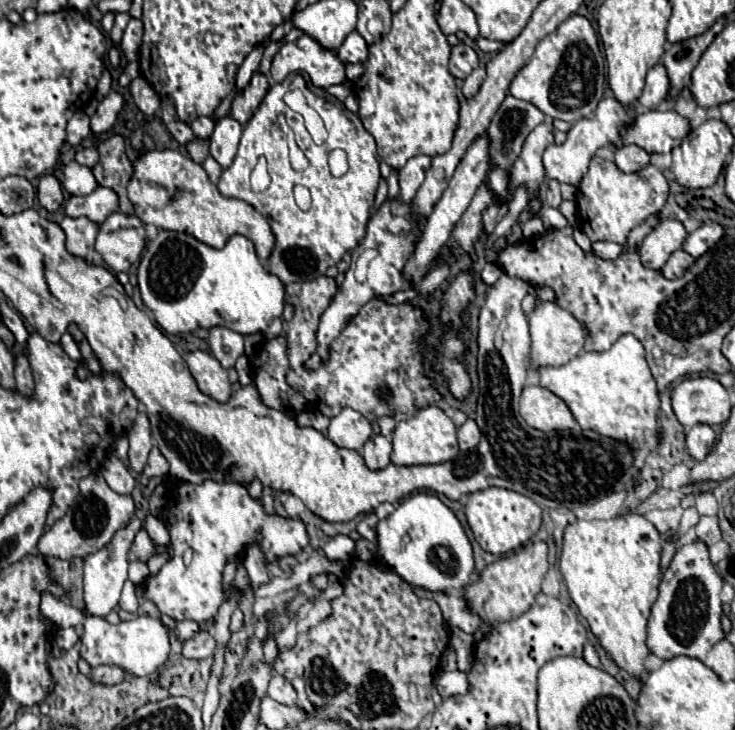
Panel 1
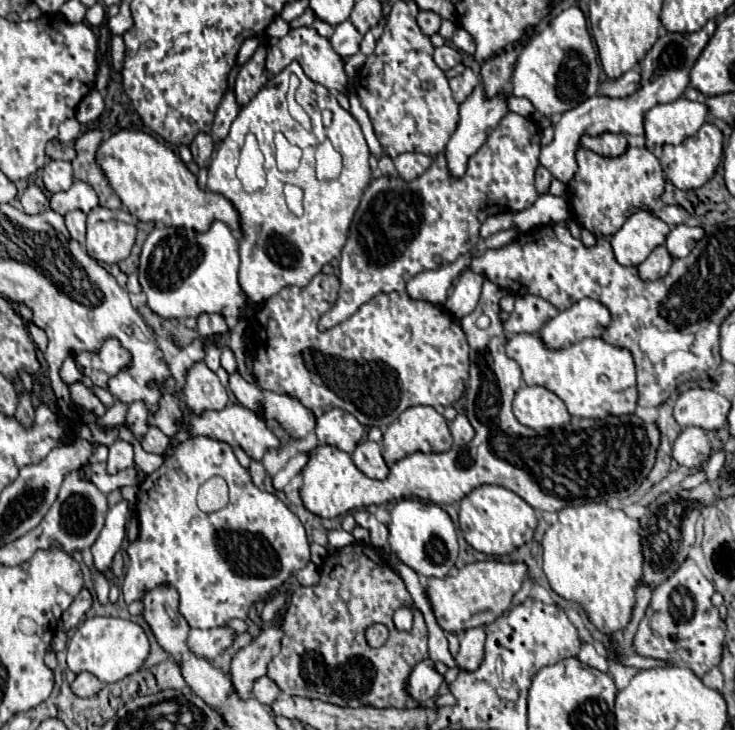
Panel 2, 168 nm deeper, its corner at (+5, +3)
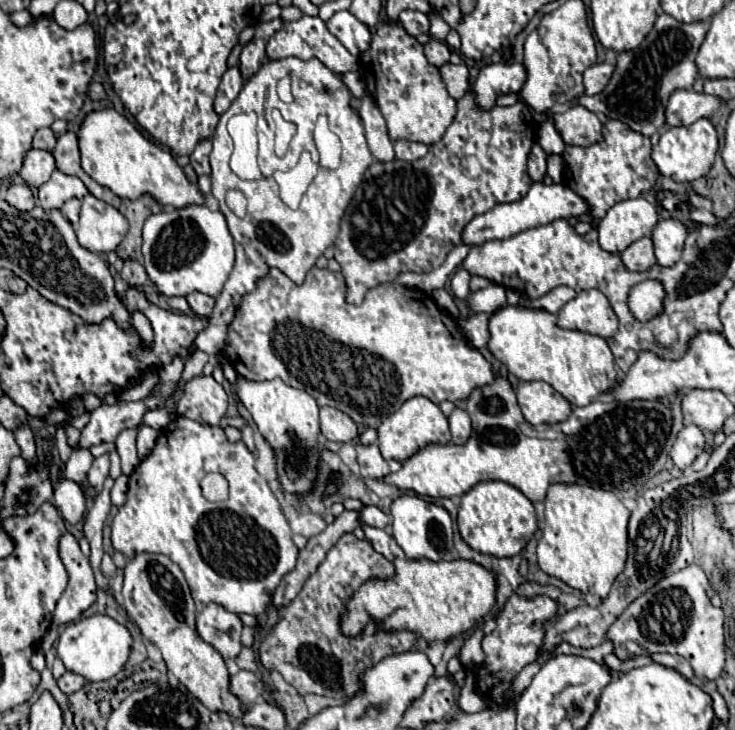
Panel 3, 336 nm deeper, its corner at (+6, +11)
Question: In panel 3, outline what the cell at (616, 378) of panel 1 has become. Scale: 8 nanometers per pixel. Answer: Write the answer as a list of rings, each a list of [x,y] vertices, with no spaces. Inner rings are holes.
[[[507,305],[493,311],[489,319],[489,353],[521,381],[545,381],[571,405],[587,405],[617,381],[617,367],[607,341],[597,335],[561,329],[557,317],[545,309]]]

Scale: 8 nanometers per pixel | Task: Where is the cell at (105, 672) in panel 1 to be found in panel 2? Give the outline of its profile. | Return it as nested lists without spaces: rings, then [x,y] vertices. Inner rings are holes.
[[[84,671],[76,677],[76,681],[72,683],[72,691],[78,695],[78,697],[90,697],[90,695],[96,695],[100,689],[104,687],[104,683],[94,677],[92,673]]]

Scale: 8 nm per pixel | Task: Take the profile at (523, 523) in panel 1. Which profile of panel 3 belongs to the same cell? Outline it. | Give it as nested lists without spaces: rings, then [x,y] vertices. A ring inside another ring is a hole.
[[[483,481],[461,497],[457,527],[471,549],[493,557],[513,557],[521,553],[537,531],[537,515],[531,501],[513,485],[503,481]]]

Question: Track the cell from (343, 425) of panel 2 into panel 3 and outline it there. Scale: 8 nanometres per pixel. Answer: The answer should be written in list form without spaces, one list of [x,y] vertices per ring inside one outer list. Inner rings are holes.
[[[321,407],[319,409],[319,423],[321,423],[321,433],[329,441],[339,441],[339,443],[353,443],[357,437],[357,425],[353,419],[339,409],[333,407]]]

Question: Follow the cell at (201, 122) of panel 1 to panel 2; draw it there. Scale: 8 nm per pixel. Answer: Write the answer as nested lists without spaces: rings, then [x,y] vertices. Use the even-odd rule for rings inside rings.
[[[198,133],[192,143],[190,143],[190,151],[194,155],[194,161],[200,165],[200,167],[208,167],[210,165],[210,157],[214,153],[214,143],[212,143],[212,137],[208,133]]]

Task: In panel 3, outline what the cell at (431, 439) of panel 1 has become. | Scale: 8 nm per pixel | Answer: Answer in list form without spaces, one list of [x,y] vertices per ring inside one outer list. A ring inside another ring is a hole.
[[[411,397],[409,401],[405,401],[399,411],[391,413],[379,425],[377,433],[379,433],[379,449],[381,449],[383,459],[395,459],[395,461],[405,461],[411,455],[415,455],[419,449],[423,449],[423,447],[427,447],[431,443],[447,445],[451,441],[447,417],[427,397]]]

